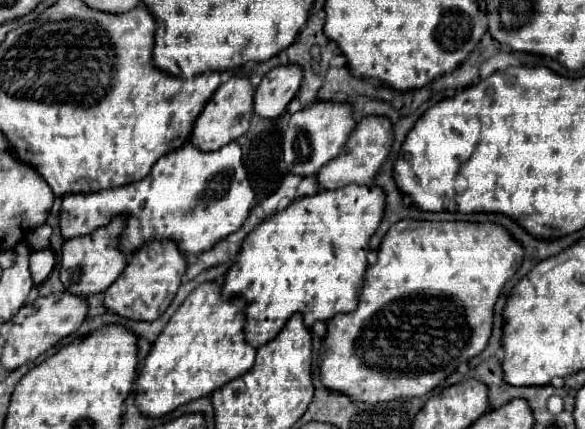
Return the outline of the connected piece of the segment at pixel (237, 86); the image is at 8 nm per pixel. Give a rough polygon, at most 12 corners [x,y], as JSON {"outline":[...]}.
{"outline":[[247,76],[217,88],[191,132],[219,150],[249,130],[255,88]]}

